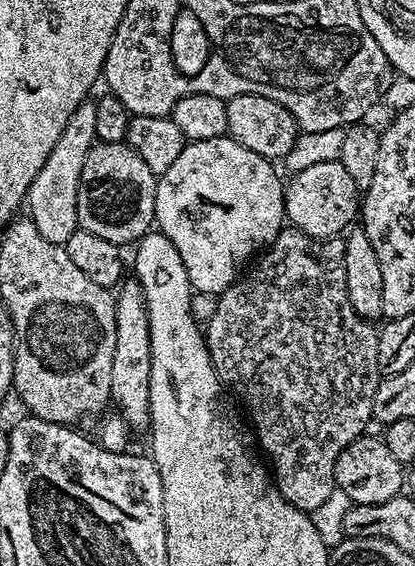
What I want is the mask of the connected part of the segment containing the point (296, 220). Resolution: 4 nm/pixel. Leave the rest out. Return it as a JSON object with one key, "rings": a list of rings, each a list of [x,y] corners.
{"rings":[[[338,161],[312,163],[304,171],[293,174],[284,185],[286,221],[310,237],[325,239],[345,234],[360,213],[360,190],[352,183],[348,171]]]}

